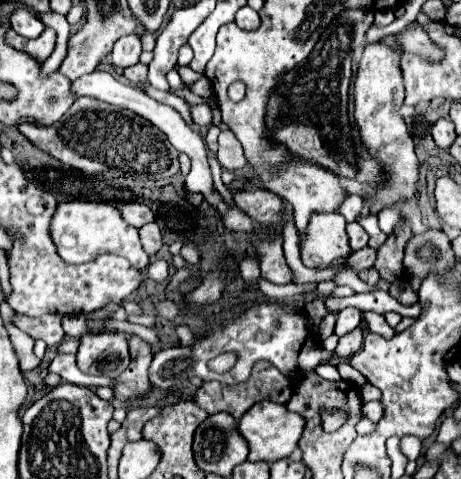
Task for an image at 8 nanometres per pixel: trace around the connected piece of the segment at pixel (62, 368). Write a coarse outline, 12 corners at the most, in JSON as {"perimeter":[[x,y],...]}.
{"perimeter":[[57,354],[49,370],[65,382],[113,387],[113,378],[89,376],[77,368],[75,354]]}

